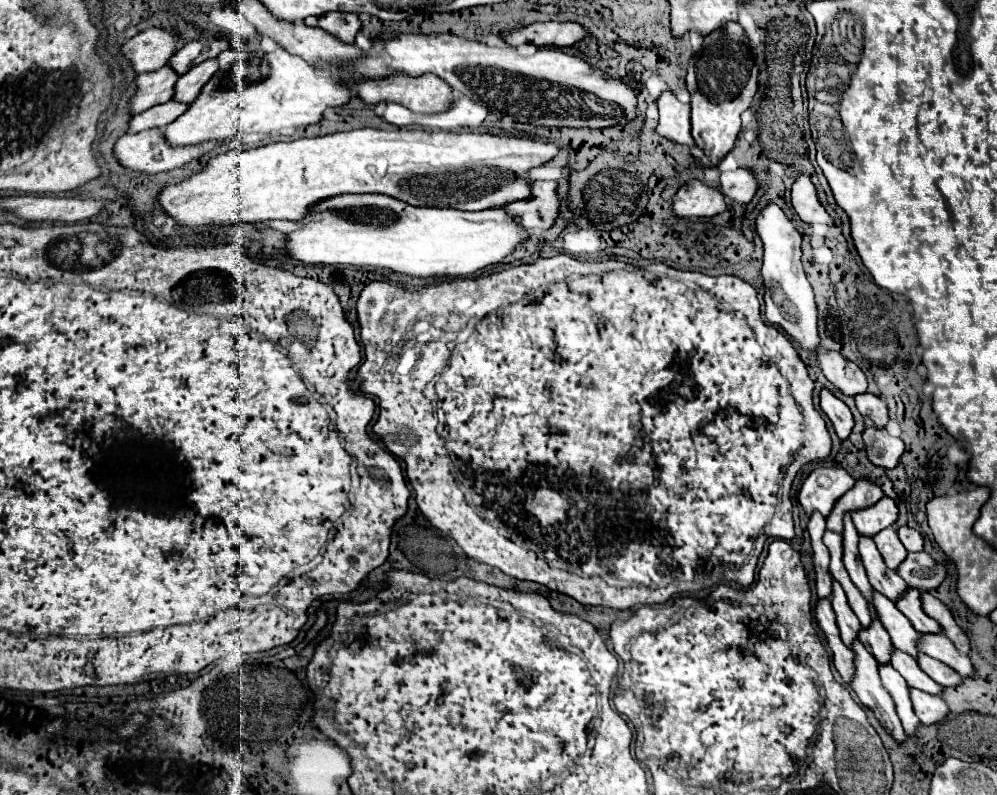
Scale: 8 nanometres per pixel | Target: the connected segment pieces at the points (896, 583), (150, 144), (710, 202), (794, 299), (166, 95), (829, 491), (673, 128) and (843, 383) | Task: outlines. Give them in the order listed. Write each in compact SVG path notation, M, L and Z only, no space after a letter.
M860 537L860 555L870 579L870 585L882 593L884 597L888 597L890 601L898 601L906 591L908 591L908 583L892 569L888 569L874 545L872 539L868 537Z
M146 129L120 137L114 153L124 167L144 173L160 173L196 161L210 153L210 149L204 143L184 147L168 145L168 141L164 141L162 129Z
M692 179L680 187L674 201L678 217L712 217L726 209L724 195L700 179Z
M770 203L758 217L756 221L756 233L760 235L762 243L764 243L764 265L762 265L762 277L764 277L764 301L766 301L766 309L764 309L764 319L766 323L772 323L776 327L782 327L786 331L786 335L794 341L798 341L802 345L802 349L808 351L808 355L818 355L818 343L820 343L820 335L818 335L818 307L814 301L814 293L812 287L806 279L806 273L802 269L800 257L800 233L794 229L794 225L790 223L790 219L784 215L784 211Z
M166 65L158 71L152 71L152 73L138 75L138 79L136 79L138 93L132 97L132 103L130 103L132 113L136 115L146 109L152 109L154 105L168 103L172 99L178 77L180 75L170 65Z
M820 467L808 475L804 481L798 501L804 507L806 515L810 517L814 511L820 511L822 517L828 517L832 513L834 503L850 491L854 485L854 479L844 469L828 469Z
M662 93L656 105L660 111L658 133L674 143L694 147L694 139L690 133L690 105L680 103L672 93Z
M838 351L820 353L818 361L822 363L822 373L826 375L826 379L840 393L844 393L848 397L856 397L860 393L866 393L866 389L868 389L866 375L862 373L862 369L856 363L846 361Z

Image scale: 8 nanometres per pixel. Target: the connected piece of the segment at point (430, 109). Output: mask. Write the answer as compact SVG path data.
M424 73L420 77L386 77L386 79L376 79L376 81L360 81L354 83L352 87L356 87L356 95L364 101L364 103L380 103L380 101L394 101L400 103L408 109L412 109L414 113L422 113L422 115L434 115L434 113L442 113L442 111L450 111L454 107L454 95L452 95L452 87L432 75L432 73Z

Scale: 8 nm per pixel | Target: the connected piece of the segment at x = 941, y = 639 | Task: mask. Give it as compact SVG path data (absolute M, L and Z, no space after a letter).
M932 633L920 635L918 647L920 647L922 653L926 653L926 655L942 661L942 663L946 663L948 667L958 671L962 677L968 677L968 679L976 677L974 675L974 665L970 661L970 657L958 653L954 643L946 635L932 635Z

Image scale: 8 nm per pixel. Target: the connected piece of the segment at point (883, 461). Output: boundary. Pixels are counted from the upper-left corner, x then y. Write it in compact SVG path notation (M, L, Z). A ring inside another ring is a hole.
M872 425L866 427L864 431L864 445L868 459L884 469L894 469L900 461L900 455L904 453L904 443L902 439L890 437L886 429L876 429Z

